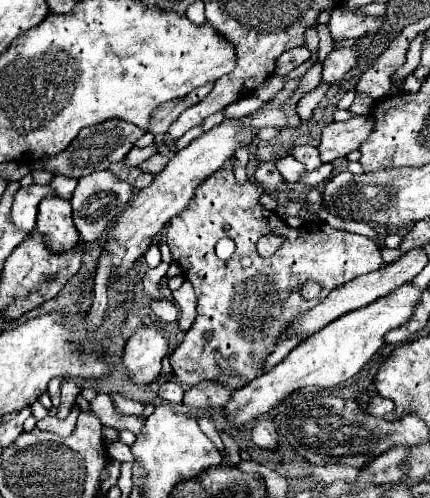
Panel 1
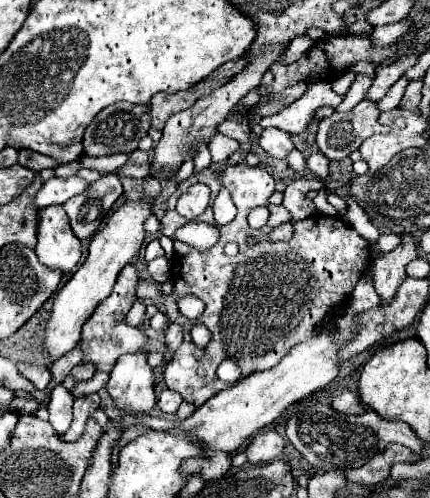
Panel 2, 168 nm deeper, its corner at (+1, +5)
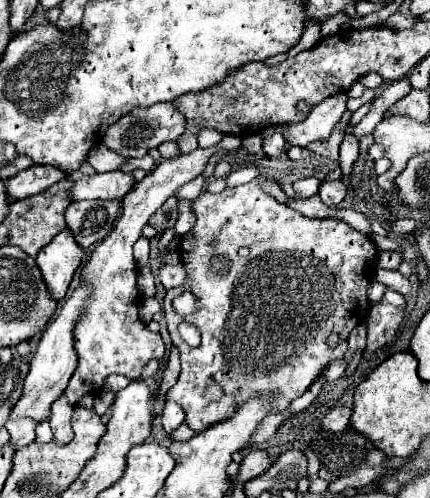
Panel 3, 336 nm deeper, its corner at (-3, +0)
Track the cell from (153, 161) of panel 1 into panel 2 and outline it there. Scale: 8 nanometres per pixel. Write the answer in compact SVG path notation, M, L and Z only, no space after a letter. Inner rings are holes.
M132 151L128 161L114 173L118 177L132 177L132 179L144 179L150 171L150 153L146 151Z

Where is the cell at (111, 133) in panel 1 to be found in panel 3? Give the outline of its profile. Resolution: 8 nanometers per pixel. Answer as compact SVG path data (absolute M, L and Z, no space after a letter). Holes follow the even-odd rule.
M170 102L154 104L150 108L134 108L116 124L108 126L102 144L106 144L106 148L118 152L124 158L142 158L144 154L148 154L150 148L158 148L162 142L178 138L184 132L184 124L186 124L184 116L180 116Z

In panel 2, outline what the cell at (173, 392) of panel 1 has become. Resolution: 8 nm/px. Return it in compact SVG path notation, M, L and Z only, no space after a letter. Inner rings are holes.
M164 389L158 397L158 407L164 411L164 413L176 413L176 409L180 407L182 403L182 397L176 393L176 391L170 391L170 389Z

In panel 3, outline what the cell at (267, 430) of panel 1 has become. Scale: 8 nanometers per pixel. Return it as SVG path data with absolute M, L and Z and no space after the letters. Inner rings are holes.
M260 448L250 450L240 464L240 480L248 482L248 480L264 474L270 466L272 466L272 458L270 458L268 450L260 450Z

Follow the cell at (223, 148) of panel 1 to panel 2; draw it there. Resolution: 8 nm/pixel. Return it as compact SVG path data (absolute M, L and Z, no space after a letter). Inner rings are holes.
M126 201L118 211L112 213L110 221L106 223L104 229L100 229L88 247L88 259L82 263L82 267L72 275L72 279L56 293L54 297L54 307L52 307L52 315L50 321L46 323L44 329L44 349L48 353L48 363L54 363L56 359L60 359L62 355L70 353L76 343L80 341L80 331L82 325L86 323L86 319L92 315L92 311L98 307L100 301L104 301L116 283L118 271L122 271L124 265L130 263L132 255L140 251L142 243L144 243L144 221L156 213L154 203L144 201Z

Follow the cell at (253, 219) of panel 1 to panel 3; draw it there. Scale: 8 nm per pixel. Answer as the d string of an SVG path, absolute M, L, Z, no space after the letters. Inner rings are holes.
M258 176L248 184L226 188L220 194L202 190L202 194L192 200L196 224L180 238L180 260L186 268L188 280L184 286L166 292L162 308L172 342L180 348L182 372L178 382L168 390L166 400L184 408L186 424L194 432L208 428L218 420L226 420L242 400L258 392L272 392L276 396L274 412L286 410L288 404L302 396L330 362L344 356L350 330L366 320L370 308L366 288L374 278L378 260L378 248L372 238L360 234L342 220L314 220L302 216L264 192L260 186L264 180L268 180L268 176ZM212 258L230 260L230 270L216 272L212 268ZM186 290L198 298L200 310L192 316L178 316L172 310L172 298ZM180 322L192 322L200 330L202 344L198 348L192 348L182 340L178 332ZM332 332L340 336L336 348L326 344Z

